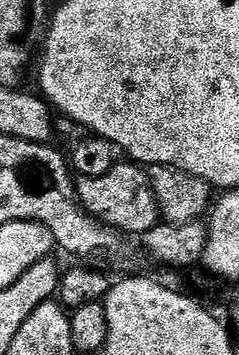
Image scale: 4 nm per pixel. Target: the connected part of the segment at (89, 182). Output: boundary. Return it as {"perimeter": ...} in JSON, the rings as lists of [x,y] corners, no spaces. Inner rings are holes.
{"perimeter":[[[129,160],[119,161],[118,165],[107,172],[105,176],[84,176],[78,178],[78,198],[82,201],[82,207],[97,222],[102,222],[117,230],[123,236],[138,234],[145,236],[152,228],[156,228],[160,221],[160,211],[156,192],[150,183],[149,173],[139,163]]]}

